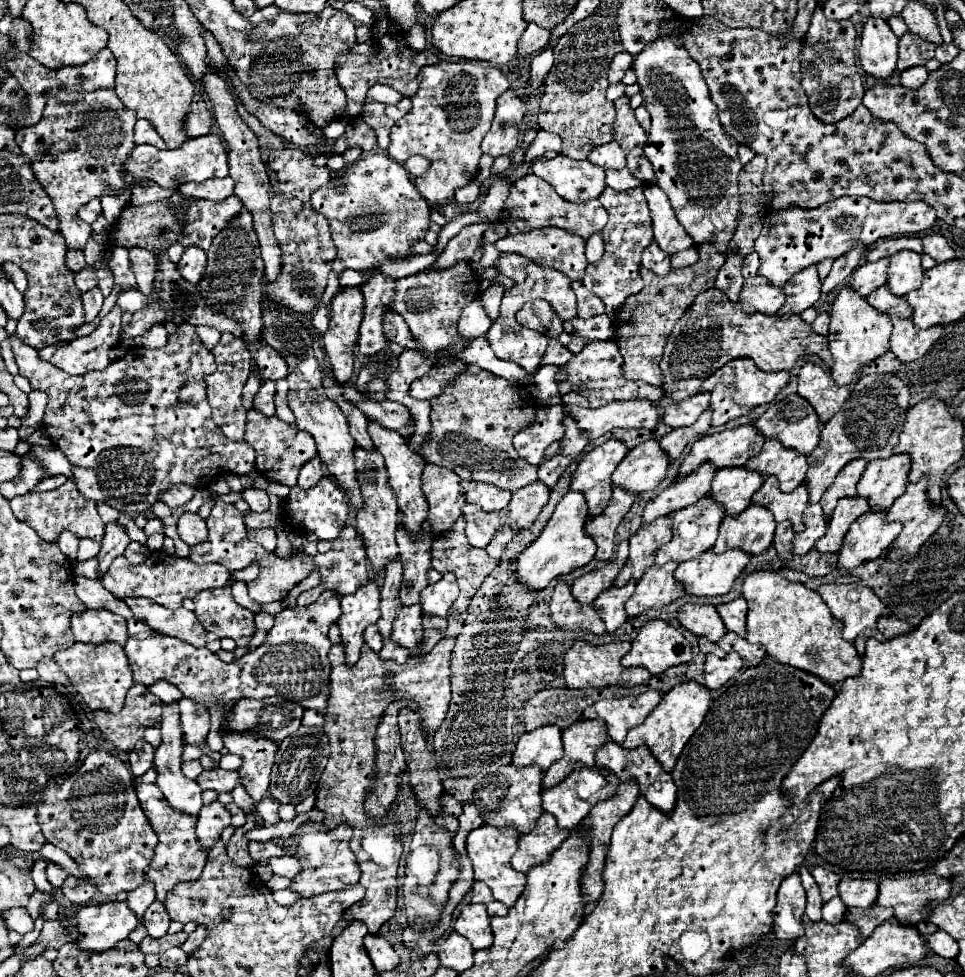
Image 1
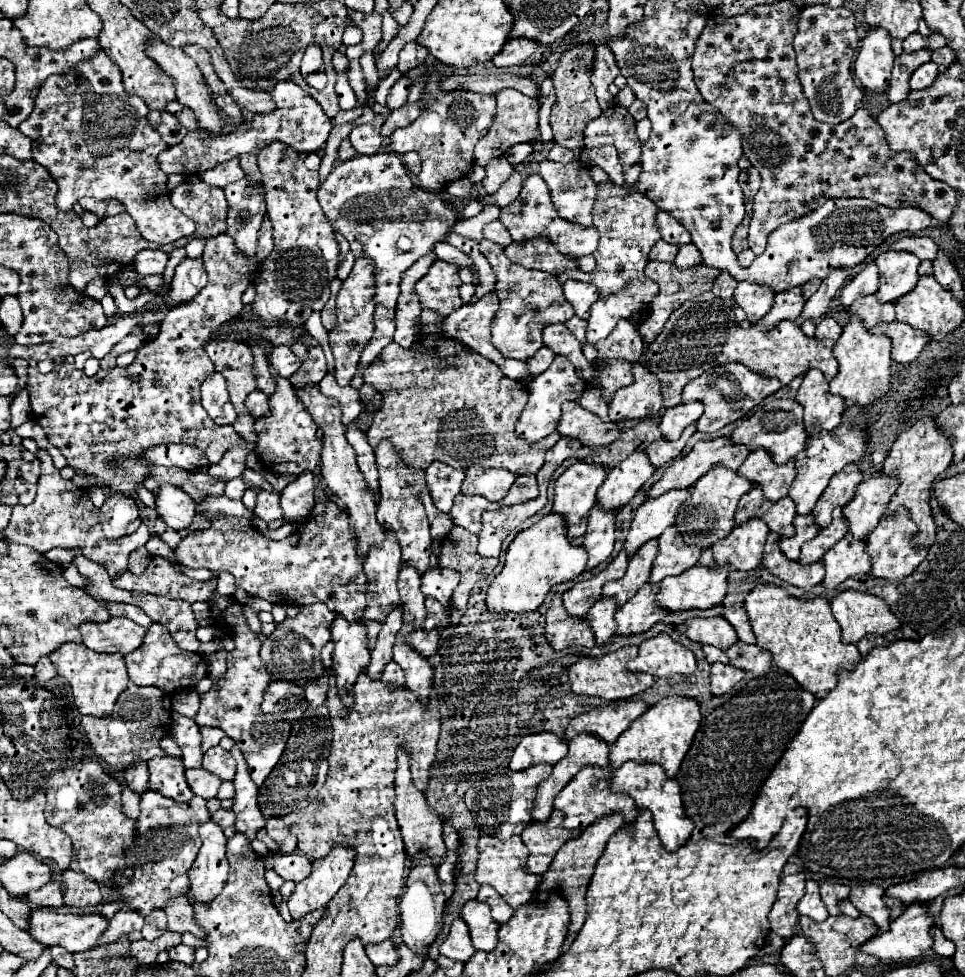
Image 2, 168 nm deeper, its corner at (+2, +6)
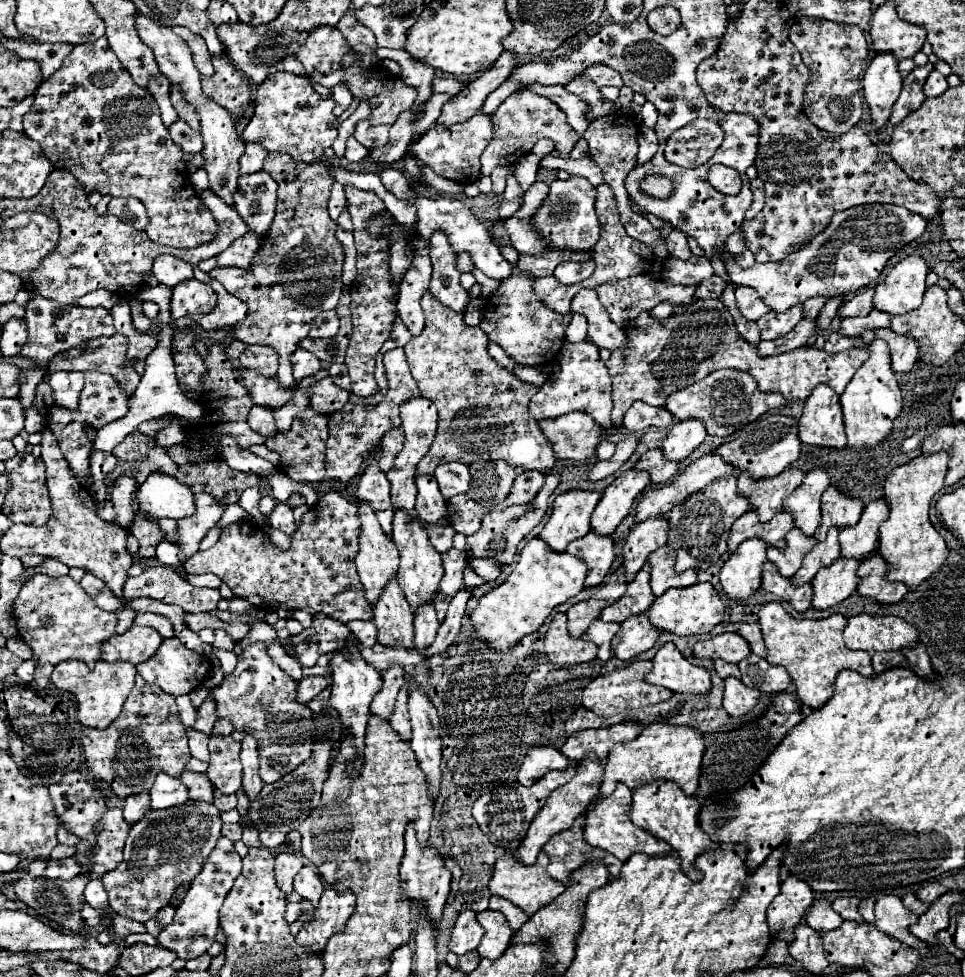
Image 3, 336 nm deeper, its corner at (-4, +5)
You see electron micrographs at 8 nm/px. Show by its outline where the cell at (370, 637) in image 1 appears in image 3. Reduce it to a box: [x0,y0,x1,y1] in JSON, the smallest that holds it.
[348,620,376,647]

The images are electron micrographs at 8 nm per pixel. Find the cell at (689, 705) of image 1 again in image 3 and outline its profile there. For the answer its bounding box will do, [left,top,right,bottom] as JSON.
[600,721,704,797]

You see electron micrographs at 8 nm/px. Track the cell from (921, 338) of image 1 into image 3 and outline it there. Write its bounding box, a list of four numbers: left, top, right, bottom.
[862,329,918,371]

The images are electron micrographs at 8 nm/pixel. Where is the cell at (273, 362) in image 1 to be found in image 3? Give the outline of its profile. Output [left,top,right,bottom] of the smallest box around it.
[290,349,322,379]

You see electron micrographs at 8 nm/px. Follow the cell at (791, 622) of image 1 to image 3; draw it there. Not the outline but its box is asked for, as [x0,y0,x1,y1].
[758,601,874,709]

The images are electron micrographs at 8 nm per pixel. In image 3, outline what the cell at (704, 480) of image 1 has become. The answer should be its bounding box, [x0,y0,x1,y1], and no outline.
[624,515,668,583]

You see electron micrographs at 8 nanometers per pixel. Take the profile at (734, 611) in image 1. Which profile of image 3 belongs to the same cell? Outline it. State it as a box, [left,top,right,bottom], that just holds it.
[738,623,766,657]

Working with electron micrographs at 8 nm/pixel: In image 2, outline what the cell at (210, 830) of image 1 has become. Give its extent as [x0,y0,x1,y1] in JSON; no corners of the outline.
[188,820,228,904]

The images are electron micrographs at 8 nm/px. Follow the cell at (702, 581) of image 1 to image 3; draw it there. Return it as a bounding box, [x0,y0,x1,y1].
[648,583,724,635]

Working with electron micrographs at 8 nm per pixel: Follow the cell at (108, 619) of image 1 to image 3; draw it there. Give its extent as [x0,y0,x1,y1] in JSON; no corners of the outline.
[102,627,162,663]

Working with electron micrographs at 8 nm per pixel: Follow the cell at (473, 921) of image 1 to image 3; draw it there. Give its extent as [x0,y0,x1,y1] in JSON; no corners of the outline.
[476,909,512,961]

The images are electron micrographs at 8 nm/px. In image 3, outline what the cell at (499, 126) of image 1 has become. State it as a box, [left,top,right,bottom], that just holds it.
[480,91,580,175]

